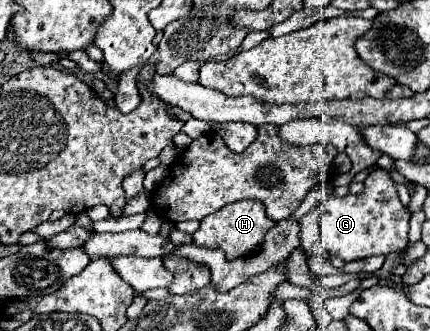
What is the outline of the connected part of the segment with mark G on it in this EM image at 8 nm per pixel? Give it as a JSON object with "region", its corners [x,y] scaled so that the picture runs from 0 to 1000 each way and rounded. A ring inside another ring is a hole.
{"region":[[[872,514],[849,538],[849,574],[840,586],[807,586],[802,598],[765,592],[751,610],[751,647],[742,659],[742,713],[770,773],[788,773],[802,792],[849,773],[928,761],[947,737],[951,647],[928,610],[919,550],[895,514]]]}

